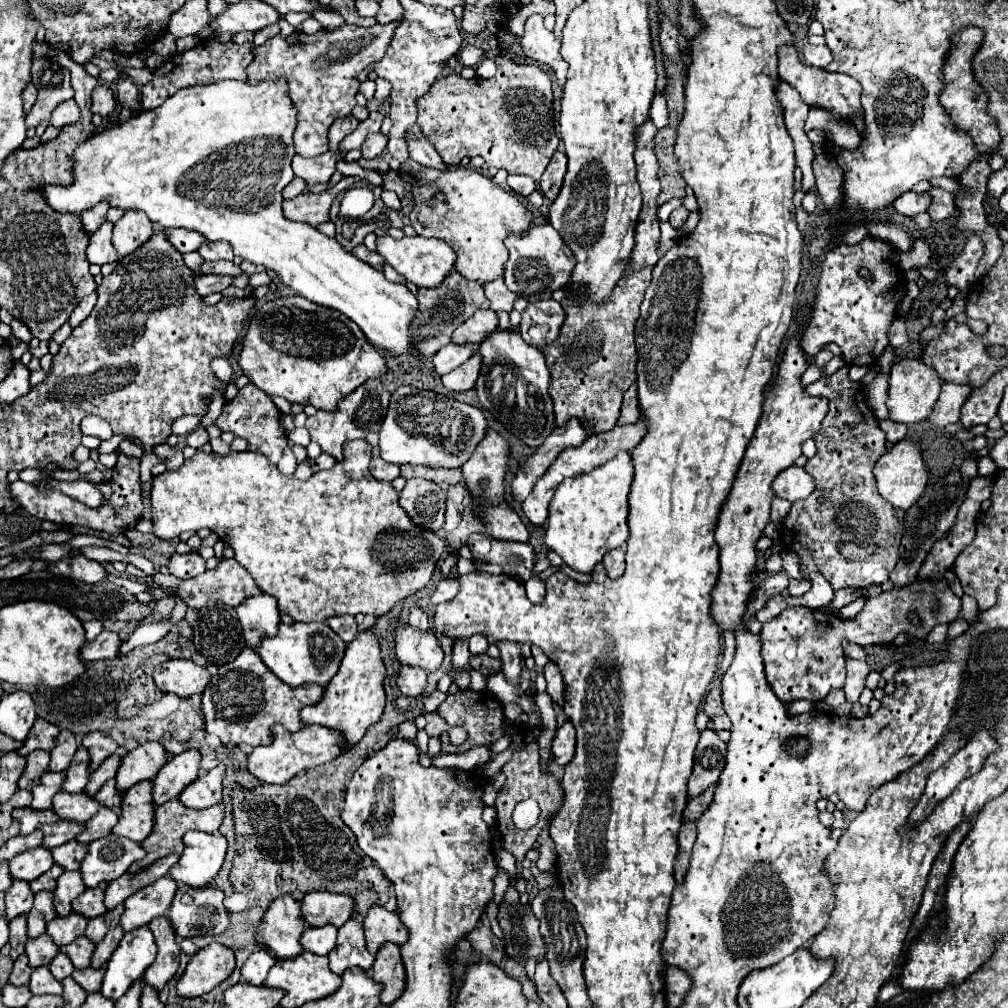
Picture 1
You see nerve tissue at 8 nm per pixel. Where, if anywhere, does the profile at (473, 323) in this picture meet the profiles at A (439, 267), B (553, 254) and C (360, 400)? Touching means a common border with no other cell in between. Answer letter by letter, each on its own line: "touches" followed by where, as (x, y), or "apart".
A: apart
B: apart
C: apart

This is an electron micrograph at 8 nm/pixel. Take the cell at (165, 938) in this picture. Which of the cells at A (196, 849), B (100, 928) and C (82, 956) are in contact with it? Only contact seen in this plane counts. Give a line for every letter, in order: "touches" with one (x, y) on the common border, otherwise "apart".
A: apart
B: apart
C: apart

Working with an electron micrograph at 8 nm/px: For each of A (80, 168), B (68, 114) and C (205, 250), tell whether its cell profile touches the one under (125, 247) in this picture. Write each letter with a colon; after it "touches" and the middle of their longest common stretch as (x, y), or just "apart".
A: touches (144, 212)
B: apart
C: apart

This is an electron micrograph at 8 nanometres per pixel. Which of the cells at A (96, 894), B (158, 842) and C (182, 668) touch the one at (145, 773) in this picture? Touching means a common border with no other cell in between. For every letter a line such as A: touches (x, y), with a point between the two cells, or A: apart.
A: apart
B: apart
C: apart

